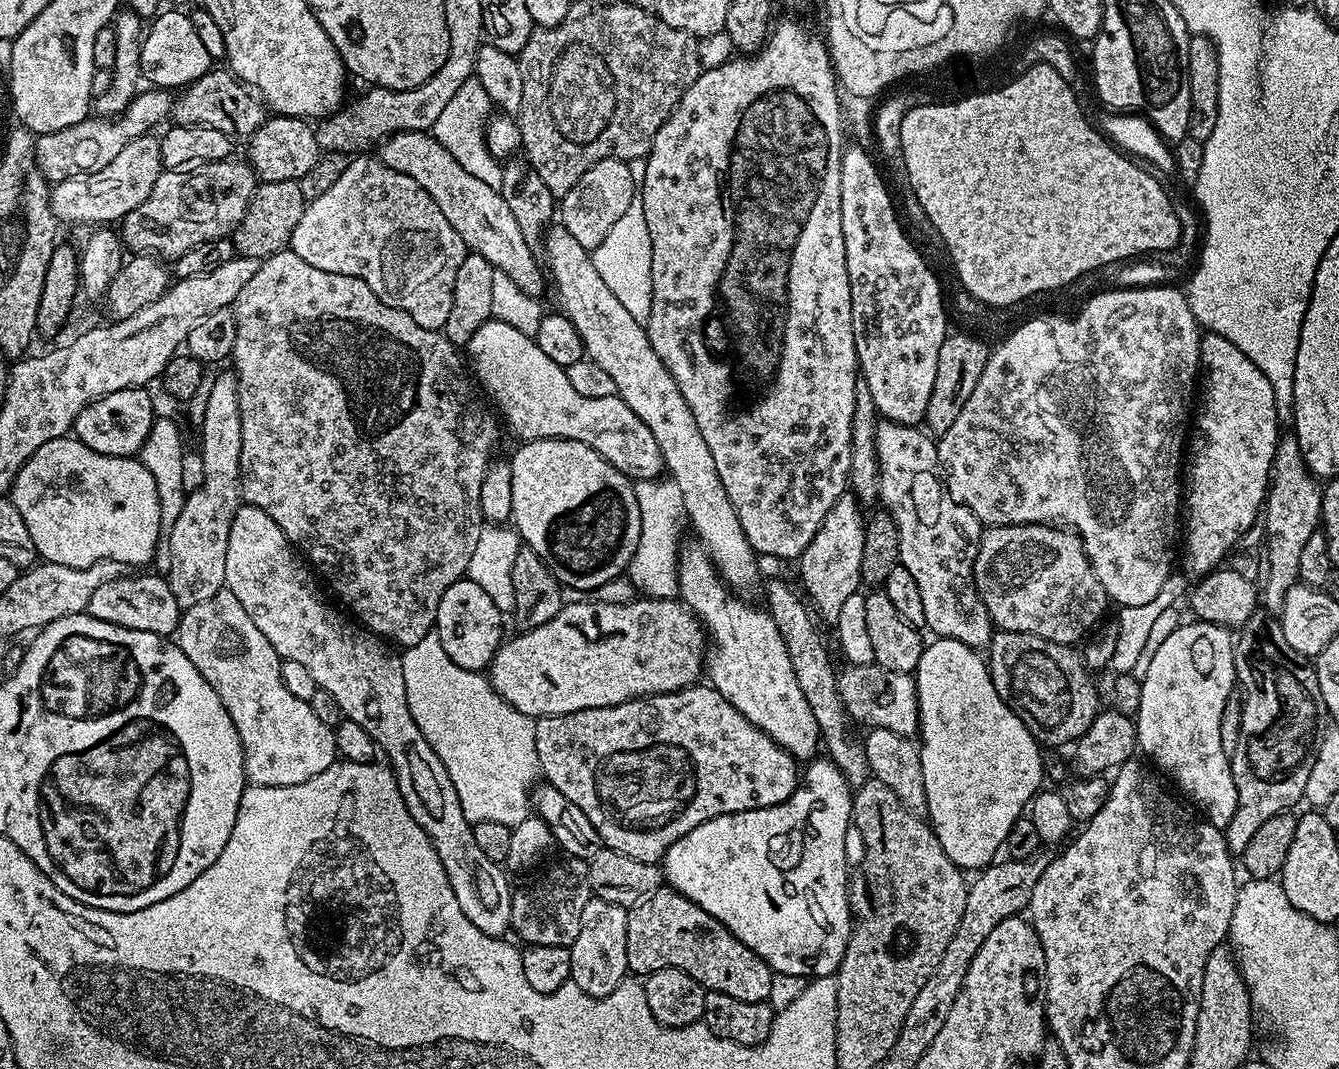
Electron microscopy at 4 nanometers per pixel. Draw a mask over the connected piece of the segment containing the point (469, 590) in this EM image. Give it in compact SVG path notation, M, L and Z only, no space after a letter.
M461 578L455 580L442 594L442 602L438 602L436 627L434 631L442 642L442 650L467 672L483 673L496 657L496 651L506 639L504 633L504 616L500 613L501 605L495 595L485 585L476 580Z

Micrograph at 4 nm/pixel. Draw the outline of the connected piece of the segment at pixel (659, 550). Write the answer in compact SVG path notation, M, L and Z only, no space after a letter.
M671 477L657 480L638 480L634 484L638 498L638 510L642 514L642 534L638 538L638 550L627 570L627 578L641 597L654 600L675 599L679 595L677 562L682 546L680 530L684 527L682 490Z

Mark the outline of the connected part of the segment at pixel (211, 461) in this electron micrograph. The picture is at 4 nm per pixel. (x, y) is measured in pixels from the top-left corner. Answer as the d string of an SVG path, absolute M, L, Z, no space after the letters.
M227 370L212 384L212 390L206 394L205 412L203 419L199 421L200 426L200 464L204 467L204 477L200 480L200 485L196 489L189 491L185 498L185 504L182 506L181 514L177 521L167 533L166 539L170 550L170 568L166 571L166 579L170 590L174 593L174 598L178 602L181 610L194 606L214 594L218 594L224 588L224 579L226 578L226 546L230 542L230 526L234 522L234 514L237 508L241 507L242 497L240 494L240 455L242 454L242 418L238 410L238 382L236 381L235 371Z

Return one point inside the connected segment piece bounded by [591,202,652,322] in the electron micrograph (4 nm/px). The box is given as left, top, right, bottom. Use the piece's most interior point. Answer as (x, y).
(637, 295)

